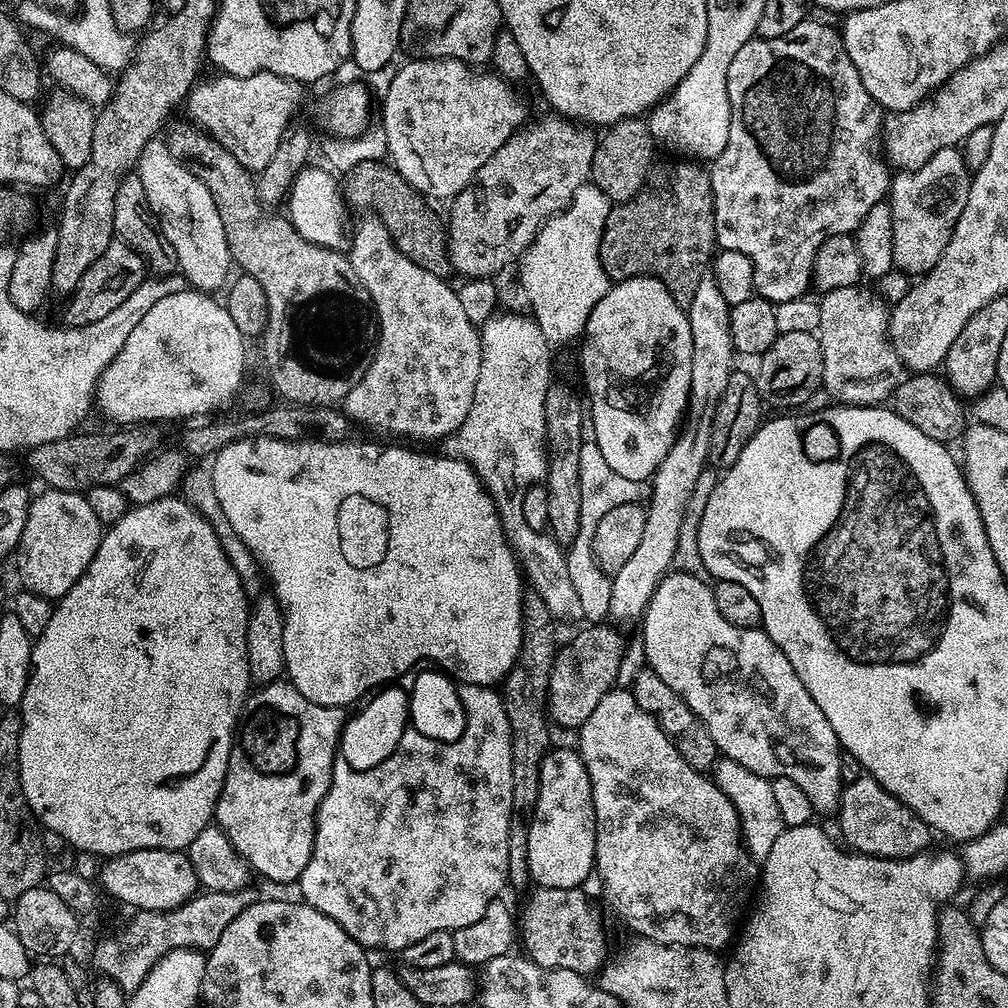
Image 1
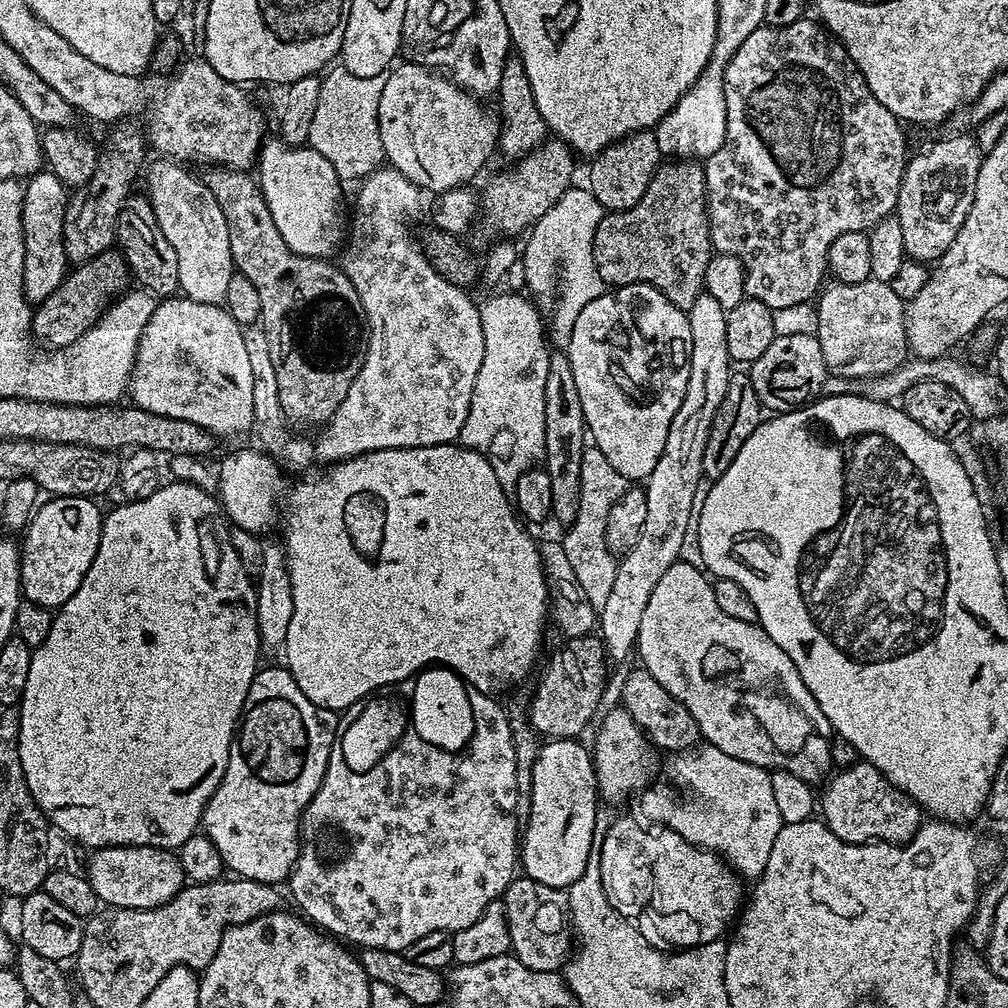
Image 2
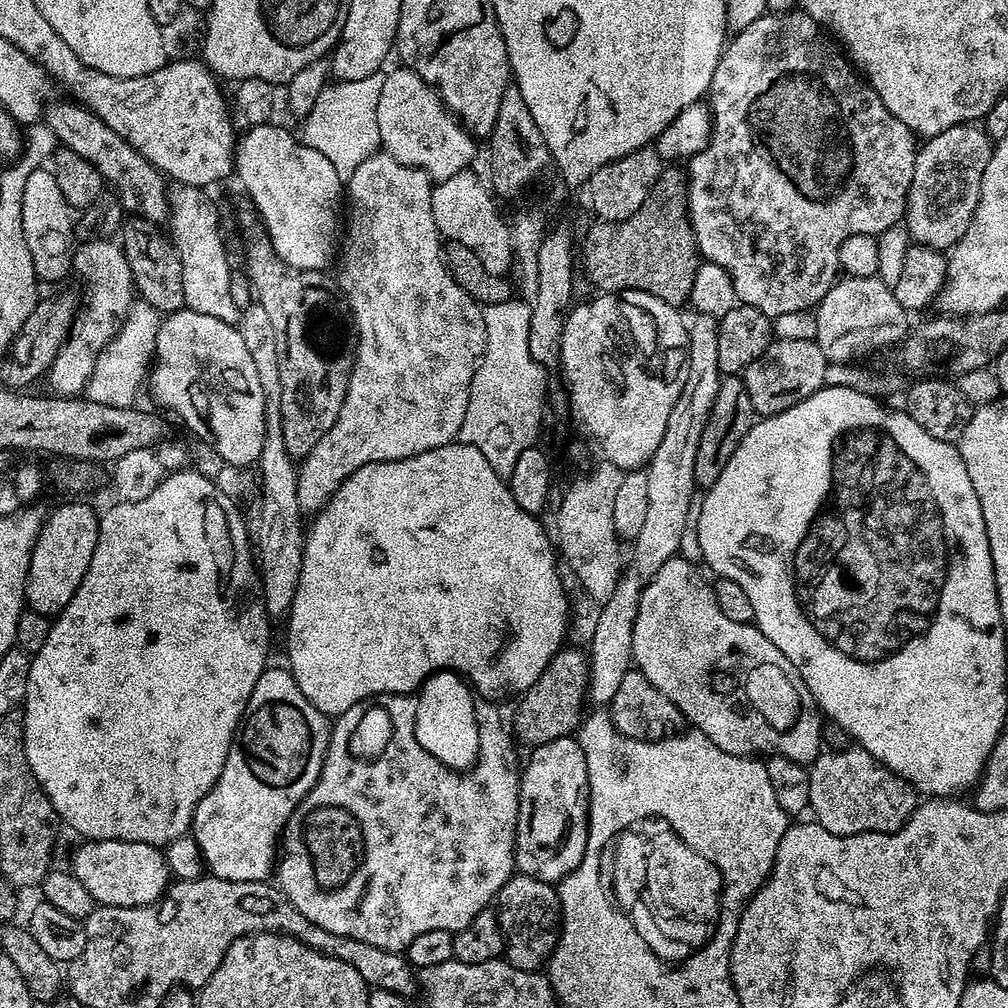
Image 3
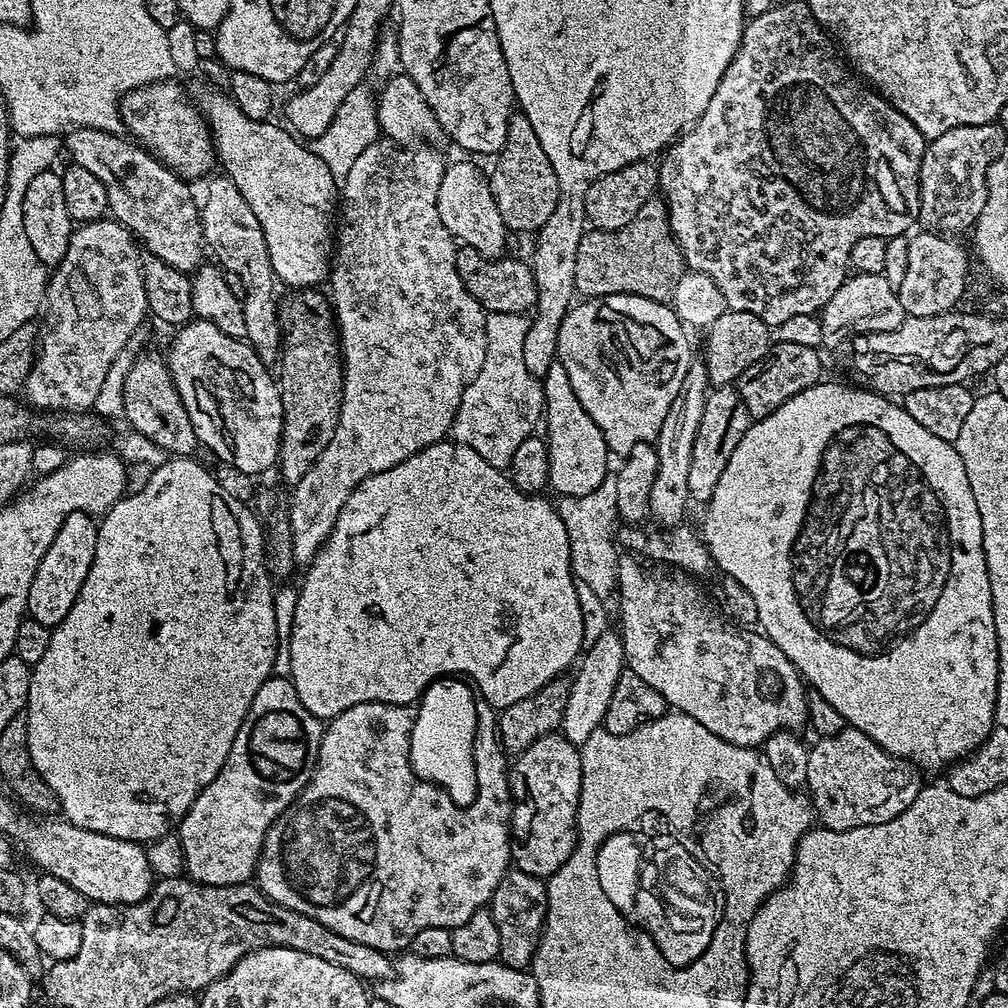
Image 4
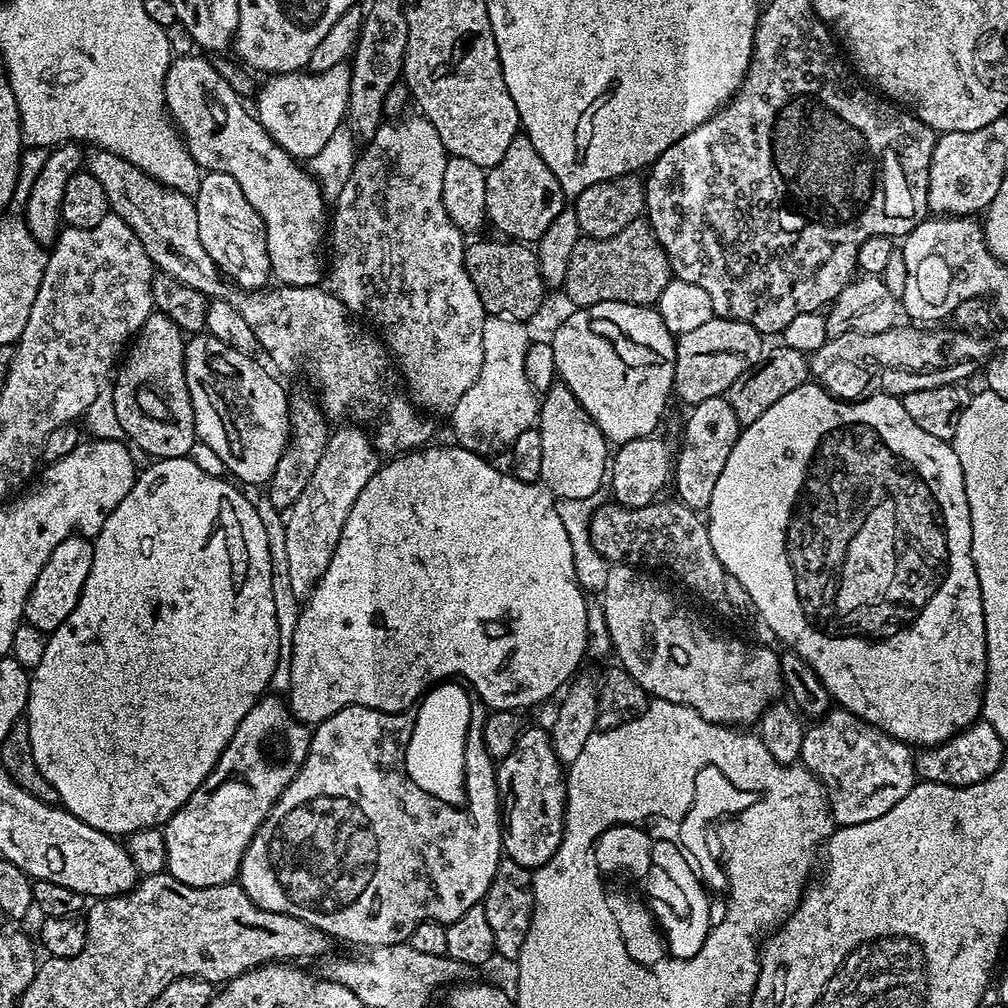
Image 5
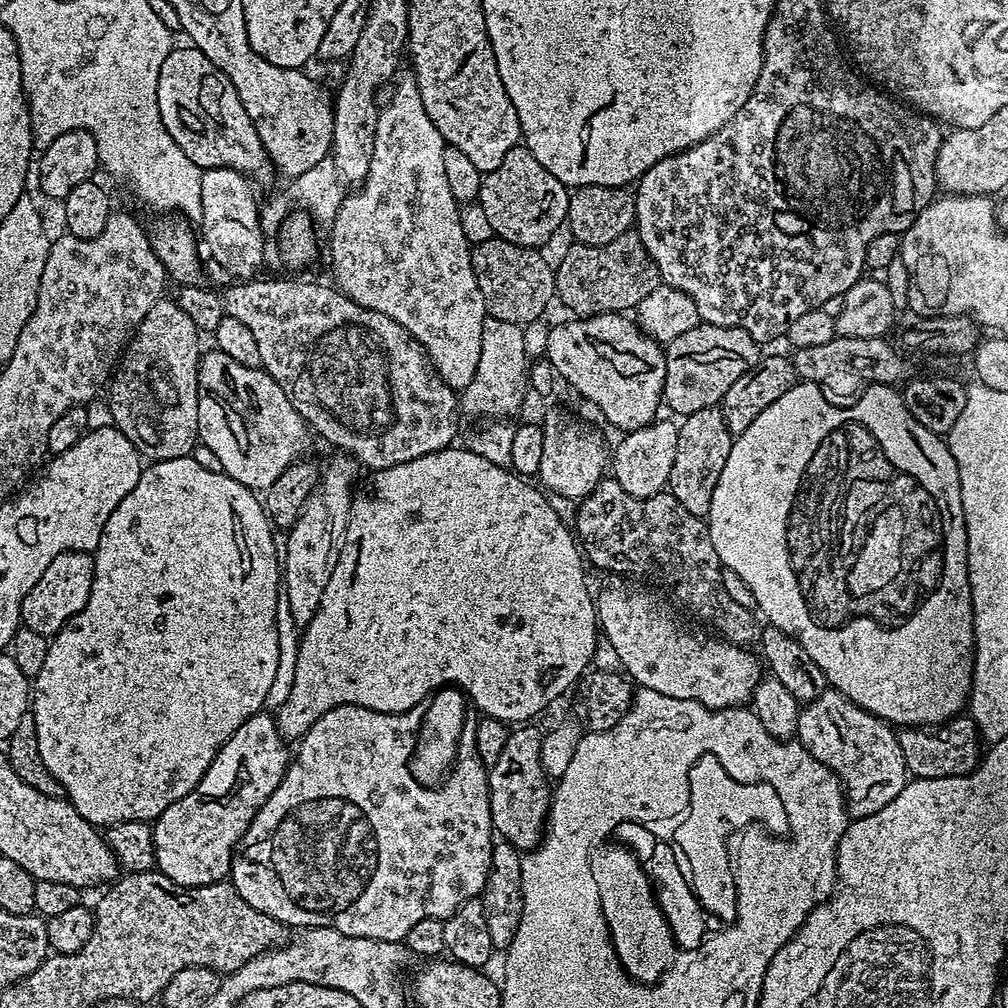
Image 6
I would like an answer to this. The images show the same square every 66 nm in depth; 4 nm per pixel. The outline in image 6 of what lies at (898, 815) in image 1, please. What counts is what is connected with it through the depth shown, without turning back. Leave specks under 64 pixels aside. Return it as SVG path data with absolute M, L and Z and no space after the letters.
M826 690L818 698L801 707L795 739L799 740L806 750L810 750L815 760L822 762L822 766L831 768L832 773L839 778L840 783L844 785L844 803L848 806L849 817L855 818L882 810L886 802L894 802L894 798L898 798L898 794L902 794L902 790L908 785L910 777L906 758L902 758L902 746L898 746L896 734L897 729L888 721L880 720L857 704L852 704L850 698L846 698L842 693Z

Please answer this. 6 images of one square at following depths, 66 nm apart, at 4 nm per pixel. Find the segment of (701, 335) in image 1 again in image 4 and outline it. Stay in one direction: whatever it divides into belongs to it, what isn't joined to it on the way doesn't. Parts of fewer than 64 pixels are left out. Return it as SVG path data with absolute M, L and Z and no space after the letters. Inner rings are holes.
M694 362L686 370L686 378L682 382L682 390L678 394L678 398L674 398L674 402L670 406L670 410L666 414L666 422L662 422L662 430L656 436L654 441L654 447L658 454L658 472L654 474L654 486L650 489L650 510L648 511L649 517L654 521L657 520L657 525L663 526L664 528L675 528L677 524L681 523L685 519L684 511L687 510L688 504L690 505L690 497L688 494L688 487L686 486L686 477L690 470L690 450L694 448L694 434L698 432L698 422L702 420L702 410L704 409L704 397L708 395L710 391L710 381L708 379L708 372L704 369L703 363ZM609 630L602 634L595 642L587 645L575 665L570 676L566 710L562 714L559 731L571 743L577 746L584 744L590 734L594 734L603 725L606 718L606 706L610 704L610 694L618 684L618 678L626 670L624 659L624 643L620 640L620 633Z

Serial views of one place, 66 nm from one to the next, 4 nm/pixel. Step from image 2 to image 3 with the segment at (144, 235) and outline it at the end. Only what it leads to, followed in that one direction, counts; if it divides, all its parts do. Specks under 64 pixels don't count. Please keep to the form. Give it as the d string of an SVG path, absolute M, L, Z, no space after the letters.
M128 218L123 221L122 243L126 260L130 262L132 281L136 287L136 296L161 314L177 312L184 307L182 290L182 262L171 239L155 223L143 218Z

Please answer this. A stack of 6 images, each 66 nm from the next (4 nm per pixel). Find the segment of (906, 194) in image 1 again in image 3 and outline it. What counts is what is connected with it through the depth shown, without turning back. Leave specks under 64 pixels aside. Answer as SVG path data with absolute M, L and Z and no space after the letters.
M957 124L942 134L925 139L919 145L914 162L914 178L908 191L908 206L903 218L915 243L937 250L950 250L962 238L962 234L966 234L966 226L970 226L970 218L974 218L974 210L980 201L982 174L986 170L986 162L990 162L993 147L988 133L974 124Z

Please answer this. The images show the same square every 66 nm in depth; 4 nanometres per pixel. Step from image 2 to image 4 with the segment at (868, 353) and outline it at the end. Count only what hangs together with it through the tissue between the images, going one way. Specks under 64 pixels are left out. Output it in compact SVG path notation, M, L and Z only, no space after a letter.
M862 272L849 275L834 294L834 298L830 298L830 302L826 302L826 306L820 309L818 319L822 326L824 344L830 346L840 343L843 345L851 341L852 337L865 332L894 330L902 326L905 315L897 289L892 288L883 275Z

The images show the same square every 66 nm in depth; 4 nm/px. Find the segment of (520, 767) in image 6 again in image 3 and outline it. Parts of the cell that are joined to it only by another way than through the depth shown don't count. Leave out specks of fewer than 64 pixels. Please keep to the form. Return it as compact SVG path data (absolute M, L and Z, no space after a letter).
M572 736L554 738L554 742L535 745L528 756L528 764L523 765L520 773L520 813L516 819L516 868L523 875L533 876L544 880L548 884L555 885L566 879L572 871L582 862L582 854L586 854L586 838L588 837L588 771L586 770L586 754L582 754L582 746L579 739Z

